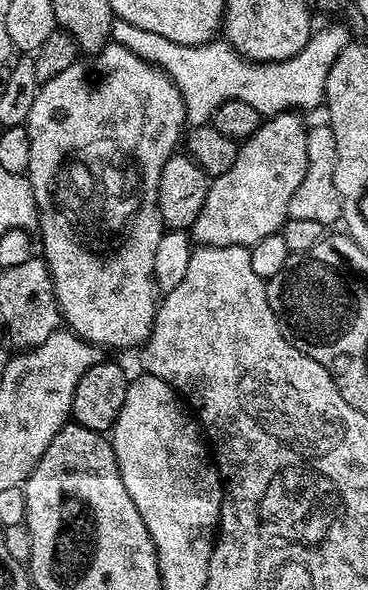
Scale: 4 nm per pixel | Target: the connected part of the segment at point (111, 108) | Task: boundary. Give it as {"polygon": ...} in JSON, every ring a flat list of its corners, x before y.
{"polygon":[[108,43,99,53,89,58,90,65,76,63,68,67,68,71,60,71,56,79,41,82,36,103,32,103,32,111,26,120,26,130,31,144,30,159,26,173,34,192,34,201,38,205,38,231,42,237,41,256,50,269,54,294,58,300,58,312,71,333,77,333,92,345,110,349,134,349,145,346,150,338,150,329,154,326,154,310,156,308,156,282,154,280,154,264,156,263,156,247,160,247,160,239,164,232,162,216,158,210,160,175,164,171,164,163,179,148,187,128,186,104,174,82,162,72,158,66,140,59,128,47]]}

